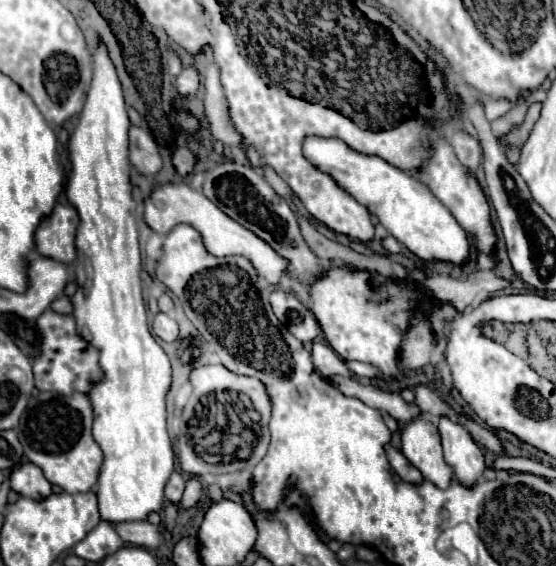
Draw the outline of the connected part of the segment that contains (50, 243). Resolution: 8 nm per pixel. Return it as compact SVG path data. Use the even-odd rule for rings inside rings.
M58 203L54 207L54 215L38 227L36 235L36 249L40 255L58 259L60 263L70 265L76 259L76 227L80 223L80 217L72 205Z

